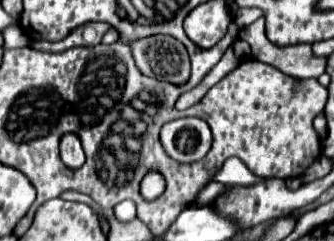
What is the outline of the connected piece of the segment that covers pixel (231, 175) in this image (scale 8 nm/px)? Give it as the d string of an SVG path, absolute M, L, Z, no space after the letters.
M230 157L230 159L222 165L222 169L216 173L214 181L226 183L226 185L254 185L254 183L262 183L262 181L266 181L266 179L252 175L240 159Z

